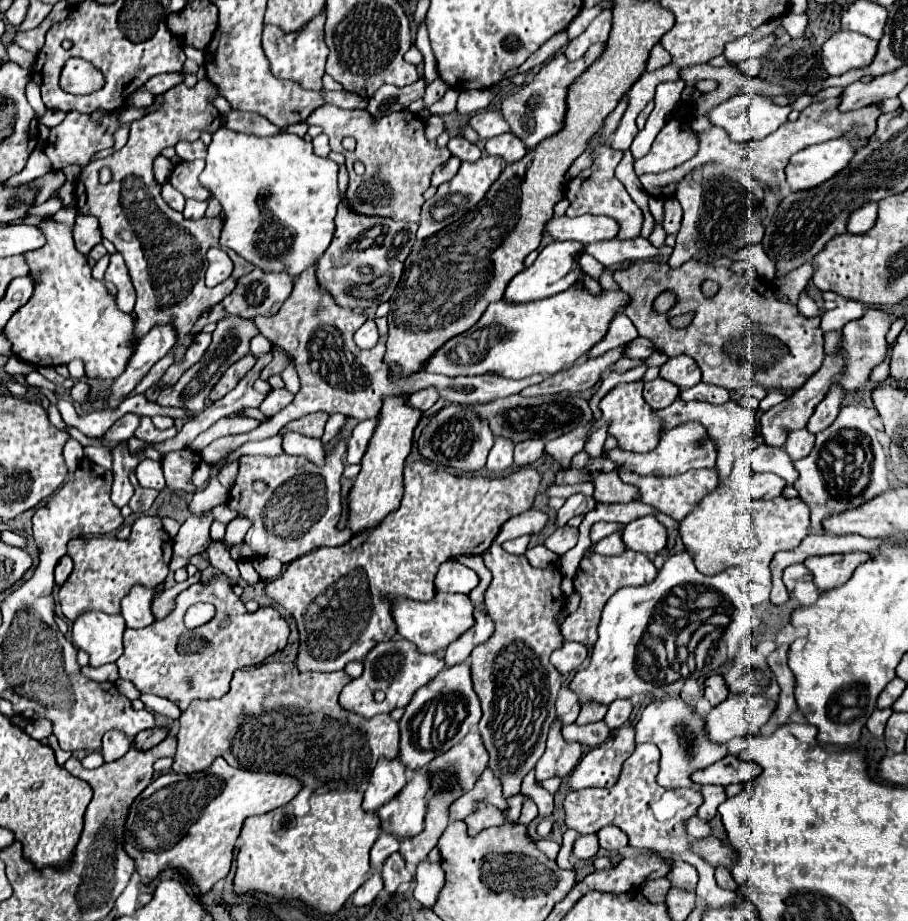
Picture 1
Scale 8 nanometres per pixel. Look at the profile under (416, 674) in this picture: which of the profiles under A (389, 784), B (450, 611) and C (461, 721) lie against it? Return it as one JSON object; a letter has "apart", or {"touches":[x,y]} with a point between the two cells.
{"A":"apart","B":{"touches":[415,646]},"C":{"touches":[424,685]}}

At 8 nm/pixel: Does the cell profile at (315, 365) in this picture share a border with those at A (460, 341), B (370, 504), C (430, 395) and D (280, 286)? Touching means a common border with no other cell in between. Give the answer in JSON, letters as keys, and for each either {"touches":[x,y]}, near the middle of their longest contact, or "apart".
{"A":{"touches":[482,374]},"B":{"touches":[388,396]},"C":{"touches":[426,388]},"D":{"touches":[281,305]}}

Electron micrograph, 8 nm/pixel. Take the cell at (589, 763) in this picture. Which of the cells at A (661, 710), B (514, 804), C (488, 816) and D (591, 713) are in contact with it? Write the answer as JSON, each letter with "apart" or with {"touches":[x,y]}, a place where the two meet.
{"A":{"touches":[634,734]},"B":"apart","C":"apart","D":"apart"}

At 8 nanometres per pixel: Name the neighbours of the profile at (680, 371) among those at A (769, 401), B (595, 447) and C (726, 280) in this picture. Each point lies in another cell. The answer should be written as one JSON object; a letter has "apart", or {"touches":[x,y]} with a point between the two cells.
{"A":"apart","B":"apart","C":{"touches":[693,358]}}

